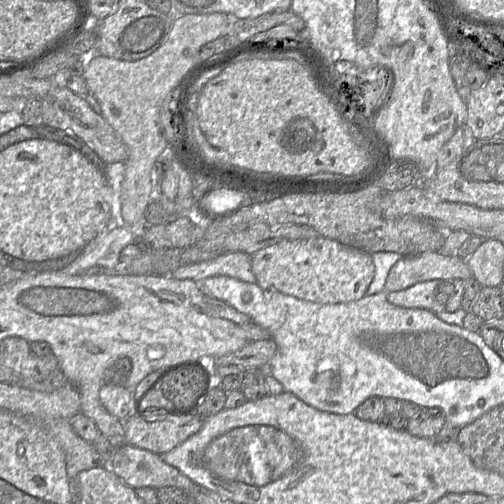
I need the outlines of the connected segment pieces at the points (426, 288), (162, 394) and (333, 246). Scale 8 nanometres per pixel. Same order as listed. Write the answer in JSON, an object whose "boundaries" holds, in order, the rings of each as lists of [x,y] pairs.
{"boundaries":[[[[430,280],[417,283],[407,289],[390,292],[387,300],[403,308],[424,308],[440,313],[445,307],[435,297],[435,290],[443,280]]],[[[190,364],[176,366],[162,373],[140,400],[139,408],[188,414],[196,410],[212,384],[214,386],[214,379],[203,368]]],[[[322,236],[261,249],[251,255],[251,267],[262,288],[320,304],[361,299],[367,295],[375,274],[372,254]]]]}

